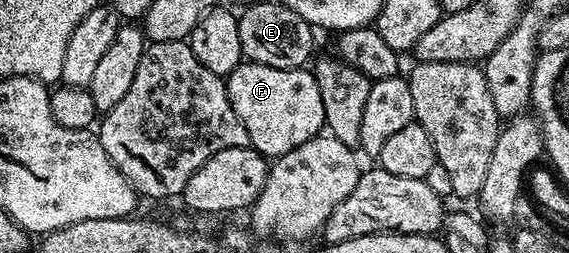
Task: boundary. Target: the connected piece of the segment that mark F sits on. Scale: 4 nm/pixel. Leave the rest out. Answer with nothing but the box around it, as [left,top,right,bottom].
[225,61,325,157]

